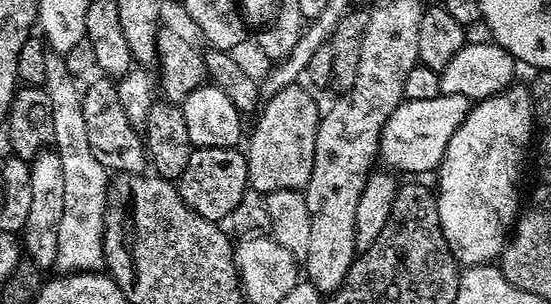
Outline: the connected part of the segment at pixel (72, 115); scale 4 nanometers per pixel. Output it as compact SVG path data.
M48 50L45 58L47 73L44 87L52 102L52 126L54 127L52 148L58 153L60 167L64 169L64 214L60 218L58 227L56 264L66 274L96 272L106 262L105 215L108 211L108 193L112 176L104 166L100 166L96 154L92 154L92 146L88 142L88 130L84 126L82 94L77 79L68 72L61 53Z

